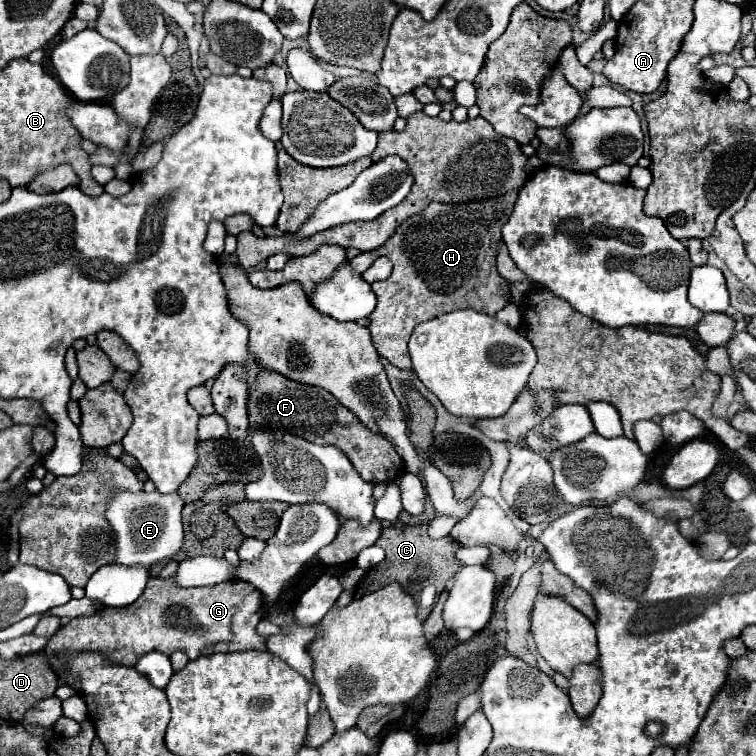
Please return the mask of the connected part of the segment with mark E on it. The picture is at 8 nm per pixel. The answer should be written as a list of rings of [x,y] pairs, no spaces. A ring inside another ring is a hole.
[[[117,493],[107,509],[107,521],[111,523],[117,535],[115,561],[123,565],[151,565],[161,559],[173,557],[183,543],[183,527],[181,527],[181,509],[185,501],[177,493],[159,495],[153,493]]]

